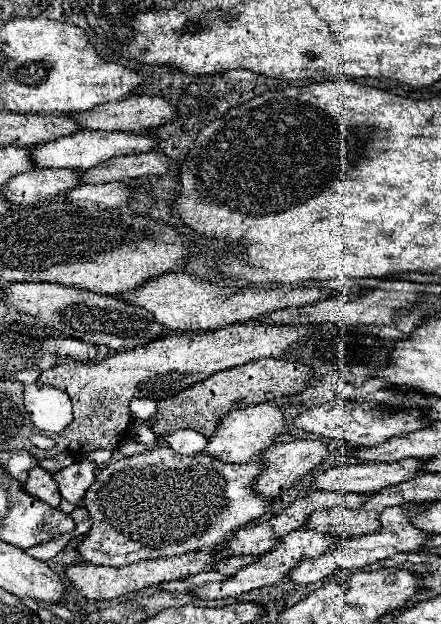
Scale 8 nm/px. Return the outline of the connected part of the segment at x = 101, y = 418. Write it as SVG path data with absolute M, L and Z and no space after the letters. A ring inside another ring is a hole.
M256 321L236 323L222 330L202 334L174 332L164 328L164 332L158 338L154 338L154 342L148 342L142 348L110 352L110 356L100 362L74 362L74 358L64 358L62 362L58 362L58 366L44 370L40 382L52 384L65 391L74 404L74 420L64 432L54 434L56 448L50 450L50 456L62 452L86 454L102 446L106 446L108 450L116 450L124 442L128 422L132 420L128 408L128 402L132 398L152 396L154 400L162 400L168 398L172 392L184 390L200 380L206 380L216 372L236 368L268 356L272 358L282 356L290 348L290 344L296 342L296 336L300 334L292 332L300 328L262 326L262 323L254 324L254 322Z

